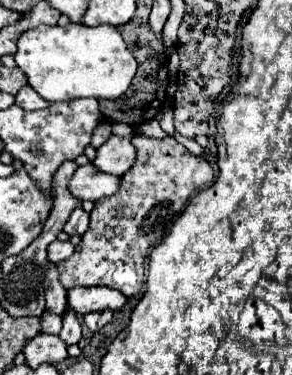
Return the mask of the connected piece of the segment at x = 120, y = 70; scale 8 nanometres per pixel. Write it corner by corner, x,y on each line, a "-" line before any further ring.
37,26
25,30
17,40
17,66
25,72
27,84
47,102
69,102
75,98
109,98
123,96
137,72
137,62
123,42
117,28
101,26

